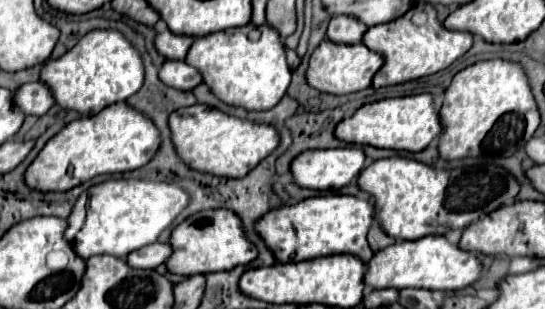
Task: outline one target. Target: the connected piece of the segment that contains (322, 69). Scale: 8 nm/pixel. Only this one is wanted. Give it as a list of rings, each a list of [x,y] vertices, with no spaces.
[[[322,40],[322,44],[314,50],[312,58],[310,58],[310,68],[308,68],[308,84],[320,92],[328,92],[328,94],[350,94],[350,92],[358,92],[364,90],[372,84],[374,74],[382,68],[384,58],[366,48],[364,44],[338,44],[332,40]]]

